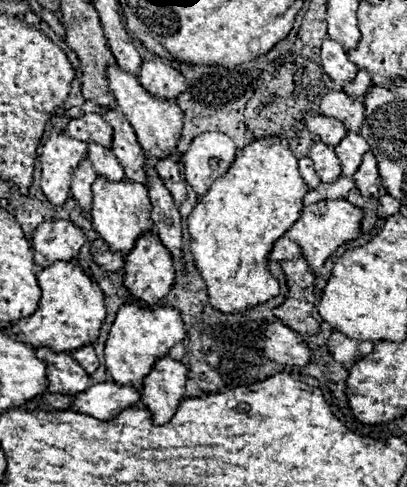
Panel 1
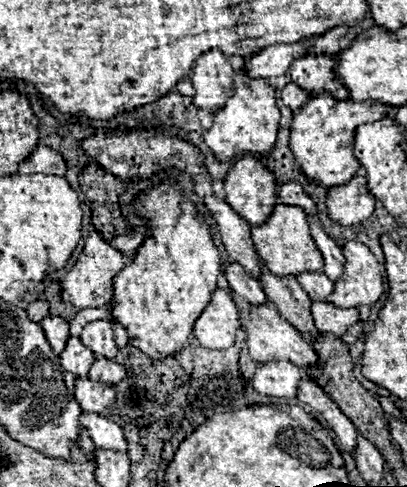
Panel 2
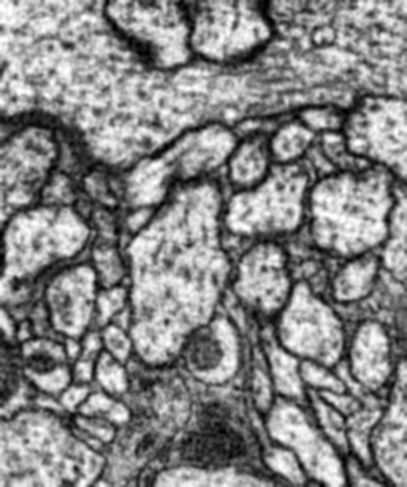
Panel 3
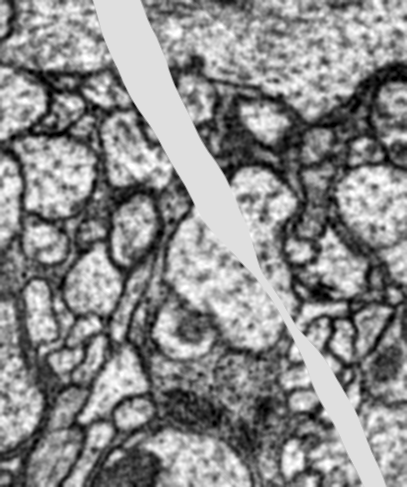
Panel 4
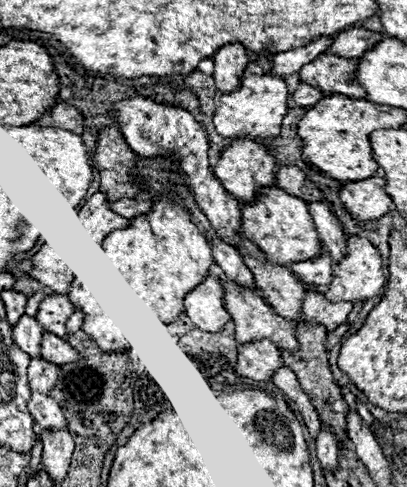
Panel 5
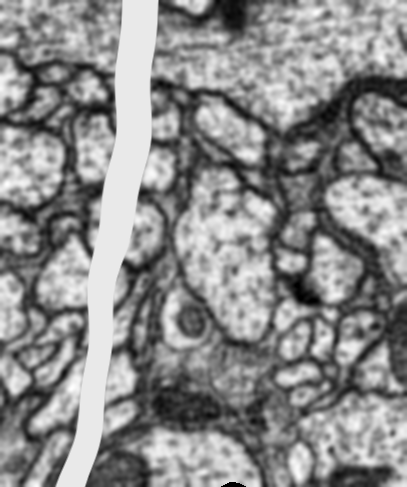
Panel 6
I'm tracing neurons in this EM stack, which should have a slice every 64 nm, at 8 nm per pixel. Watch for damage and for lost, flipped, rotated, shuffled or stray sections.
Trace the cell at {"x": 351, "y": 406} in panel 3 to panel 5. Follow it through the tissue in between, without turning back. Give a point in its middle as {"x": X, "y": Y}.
{"x": 316, "y": 307}

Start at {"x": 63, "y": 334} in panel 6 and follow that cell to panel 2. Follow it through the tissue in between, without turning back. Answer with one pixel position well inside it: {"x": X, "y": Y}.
{"x": 319, "y": 288}

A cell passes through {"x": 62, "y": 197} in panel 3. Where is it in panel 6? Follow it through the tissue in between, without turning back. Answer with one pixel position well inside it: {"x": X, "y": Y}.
{"x": 352, "y": 158}

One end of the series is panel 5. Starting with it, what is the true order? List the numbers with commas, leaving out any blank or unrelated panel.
5, 2, 1, 4, 6, 3

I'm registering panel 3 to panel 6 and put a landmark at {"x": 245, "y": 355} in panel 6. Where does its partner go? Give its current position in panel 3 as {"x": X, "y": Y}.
{"x": 154, "y": 389}

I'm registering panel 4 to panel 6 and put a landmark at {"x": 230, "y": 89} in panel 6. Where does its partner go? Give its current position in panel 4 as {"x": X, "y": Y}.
{"x": 262, "y": 81}

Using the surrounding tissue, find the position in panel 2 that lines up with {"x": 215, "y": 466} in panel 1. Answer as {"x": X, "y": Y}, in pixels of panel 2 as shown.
{"x": 146, "y": 20}

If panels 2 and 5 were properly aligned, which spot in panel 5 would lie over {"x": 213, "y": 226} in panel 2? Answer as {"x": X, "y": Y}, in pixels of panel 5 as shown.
{"x": 206, "y": 205}

